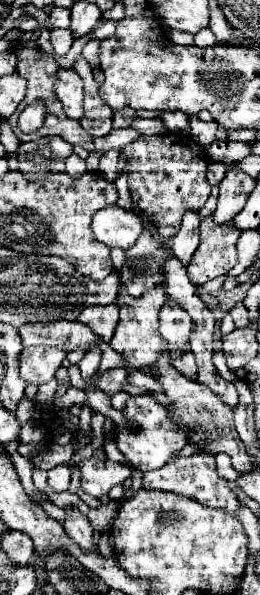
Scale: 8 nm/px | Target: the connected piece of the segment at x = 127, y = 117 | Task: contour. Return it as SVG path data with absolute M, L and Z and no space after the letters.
M130 108L116 110L116 112L114 112L114 118L112 118L113 129L128 128L128 126L132 124L134 116L136 116L136 112L134 112L134 110L130 110Z

